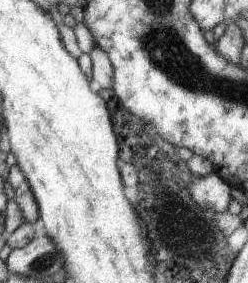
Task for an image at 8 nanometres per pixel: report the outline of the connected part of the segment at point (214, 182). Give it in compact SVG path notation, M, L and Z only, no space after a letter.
M215 171L186 186L193 201L204 210L213 210L216 213L228 211L232 200L232 186Z

